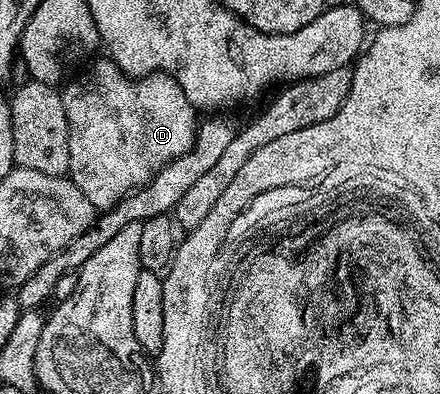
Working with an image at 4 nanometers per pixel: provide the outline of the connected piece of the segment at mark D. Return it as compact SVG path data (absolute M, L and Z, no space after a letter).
M108 58L97 60L86 72L80 72L81 71L78 71L76 73L78 76L75 78L73 76L72 79L64 85L66 88L62 87L60 89L63 110L67 110L67 130L69 131L69 171L67 175L69 179L75 182L75 186L79 186L79 190L83 190L83 194L87 194L87 199L91 201L93 209L104 210L115 206L125 196L128 196L129 193L141 188L152 176L157 174L159 169L167 166L167 162L171 162L175 158L187 154L187 150L193 148L193 143L197 137L199 112L187 98L187 94L183 94L183 86L179 86L179 82L175 82L175 78L168 76L166 72L151 72L148 76L134 78L121 72L117 63Z

